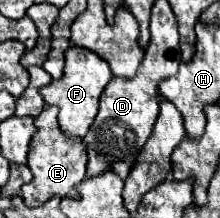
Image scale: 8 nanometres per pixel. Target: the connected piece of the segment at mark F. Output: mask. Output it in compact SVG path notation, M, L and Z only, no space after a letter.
M68 47L66 51L66 67L64 75L58 81L50 81L40 89L40 95L48 105L56 105L60 109L58 123L66 135L86 135L90 125L98 113L98 101L112 77L112 71L104 59L100 59L94 51L84 47Z

